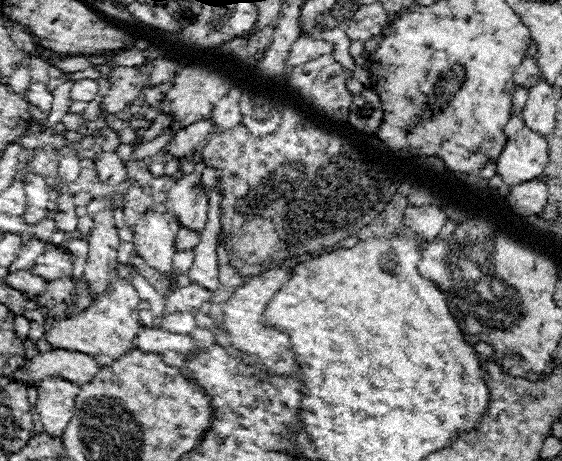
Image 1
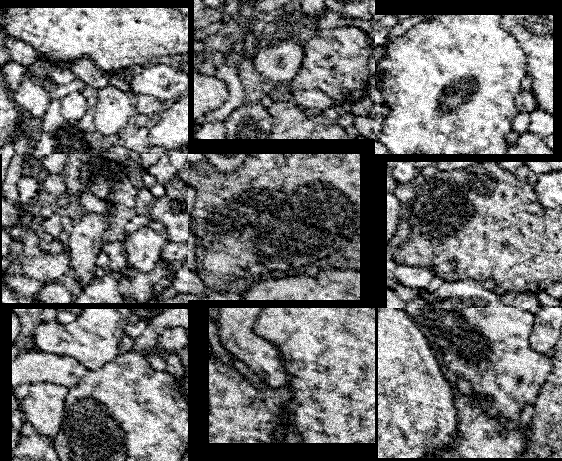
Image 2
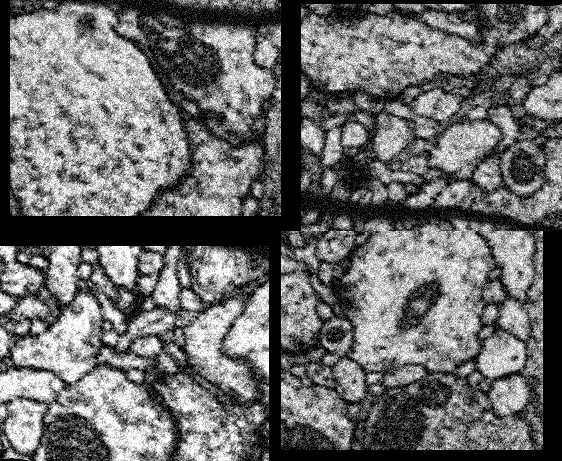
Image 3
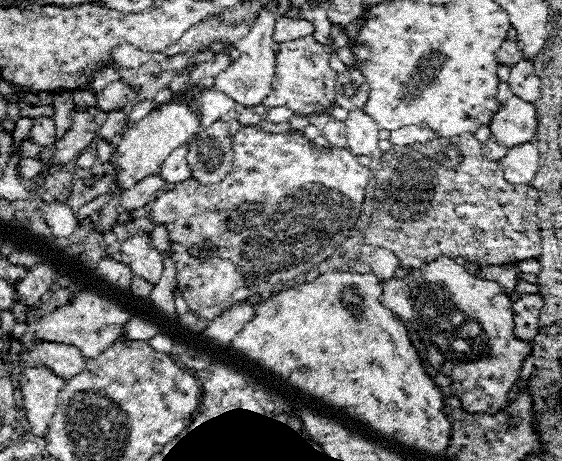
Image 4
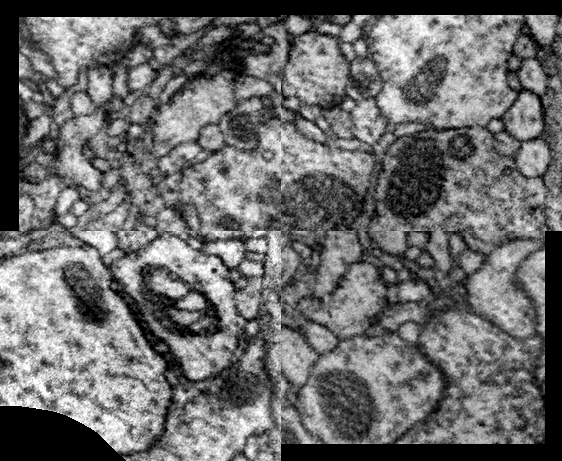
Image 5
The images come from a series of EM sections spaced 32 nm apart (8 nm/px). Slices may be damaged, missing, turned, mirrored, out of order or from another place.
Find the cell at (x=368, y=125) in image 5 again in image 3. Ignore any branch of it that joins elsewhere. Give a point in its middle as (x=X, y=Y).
(x=350, y=377)

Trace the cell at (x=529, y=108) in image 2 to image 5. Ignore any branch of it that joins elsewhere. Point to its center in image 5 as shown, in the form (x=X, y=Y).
(x=527, y=48)

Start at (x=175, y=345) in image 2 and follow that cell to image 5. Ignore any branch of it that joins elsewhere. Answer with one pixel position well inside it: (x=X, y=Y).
(x=408, y=291)

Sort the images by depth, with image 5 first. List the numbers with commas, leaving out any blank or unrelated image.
5, 4, 1, 3, 2

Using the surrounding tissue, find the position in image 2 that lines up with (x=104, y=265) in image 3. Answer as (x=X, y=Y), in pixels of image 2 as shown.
(x=124, y=255)

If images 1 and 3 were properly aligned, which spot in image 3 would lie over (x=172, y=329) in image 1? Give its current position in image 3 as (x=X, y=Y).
(x=136, y=351)

